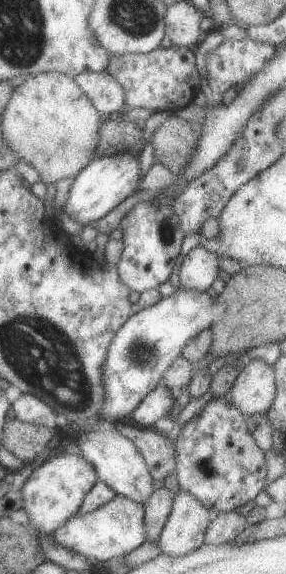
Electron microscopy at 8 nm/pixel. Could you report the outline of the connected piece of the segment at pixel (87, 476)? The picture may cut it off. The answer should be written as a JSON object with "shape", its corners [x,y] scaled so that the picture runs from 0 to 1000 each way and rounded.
{"shape":[[[217,789],[119,819],[77,848],[101,918],[140,932],[189,929],[266,895],[297,897],[399,871],[413,859],[350,834],[332,812],[287,791]]]}

